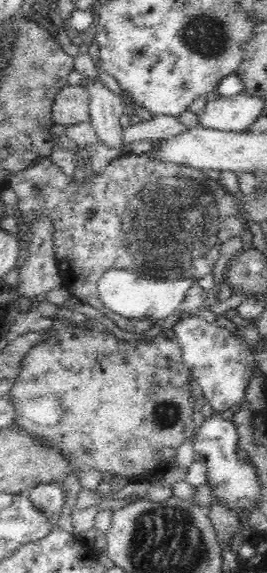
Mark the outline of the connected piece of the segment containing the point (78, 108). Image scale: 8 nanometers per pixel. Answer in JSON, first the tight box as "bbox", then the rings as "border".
{"bbox":[53,85,91,126],"border":[[[77,85],[64,88],[53,105],[53,120],[68,126],[91,121],[90,94],[88,89]]]}

